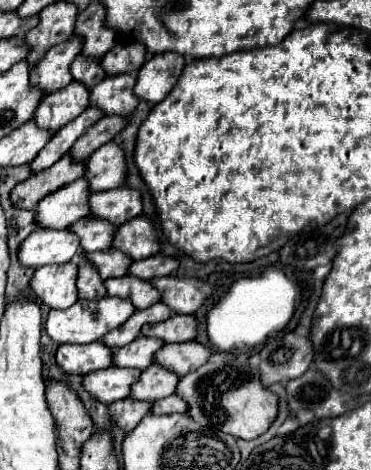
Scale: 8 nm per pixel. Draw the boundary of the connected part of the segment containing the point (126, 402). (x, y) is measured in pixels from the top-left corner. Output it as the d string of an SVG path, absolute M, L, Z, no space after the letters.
M129 397L109 405L111 421L119 429L125 429L125 431L131 431L149 411L151 411L151 403L147 403L147 401L133 401Z

